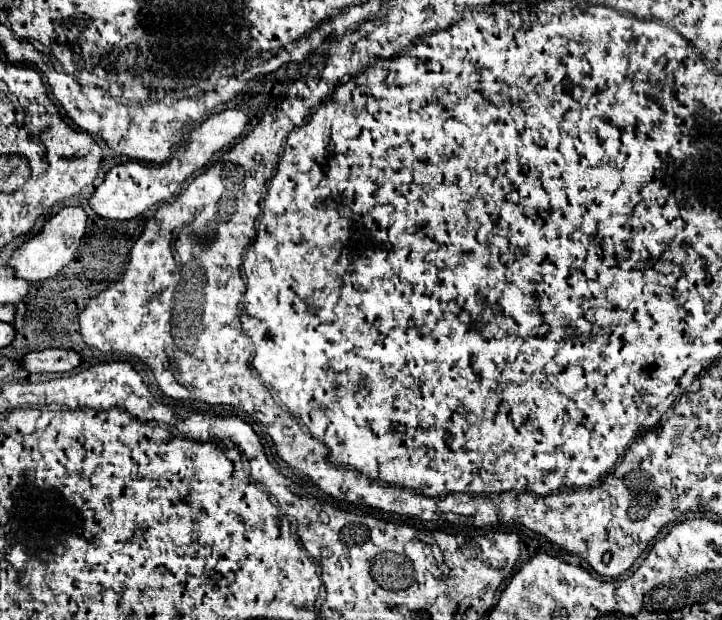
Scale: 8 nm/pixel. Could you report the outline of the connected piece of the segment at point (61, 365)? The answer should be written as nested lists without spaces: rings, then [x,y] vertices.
[[[50,348],[50,350],[40,350],[40,352],[30,352],[22,358],[24,368],[28,372],[40,372],[40,374],[64,374],[82,364],[82,356],[76,354],[74,350],[60,350],[60,348]]]

